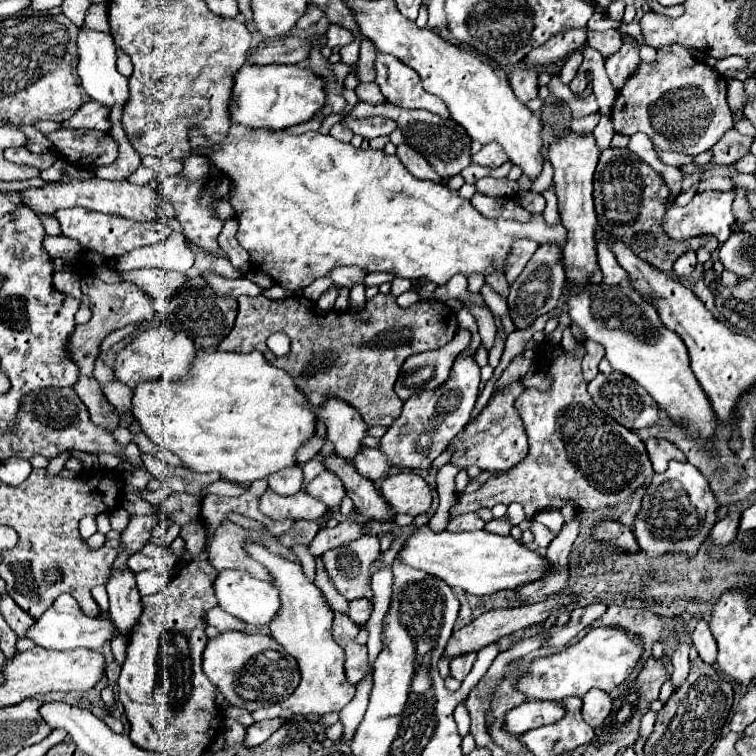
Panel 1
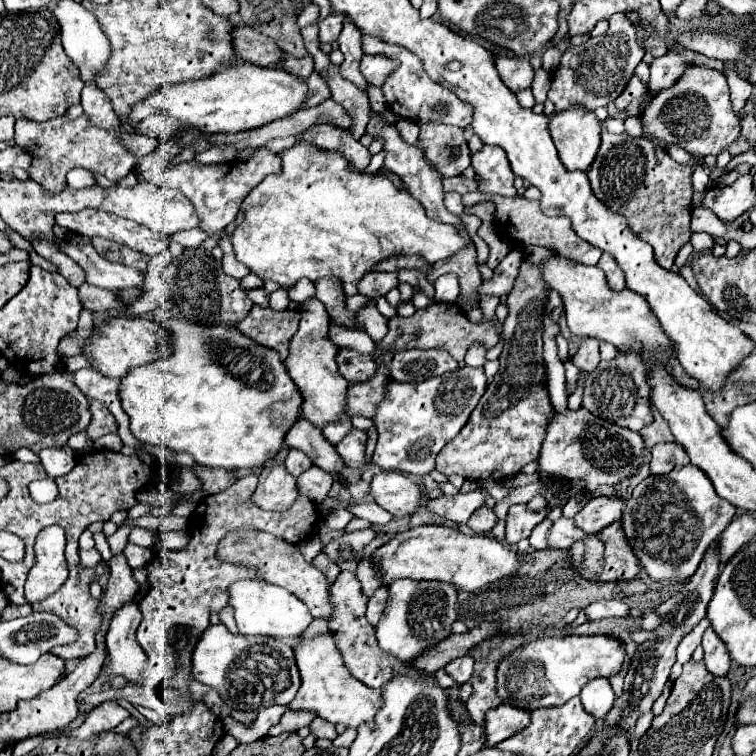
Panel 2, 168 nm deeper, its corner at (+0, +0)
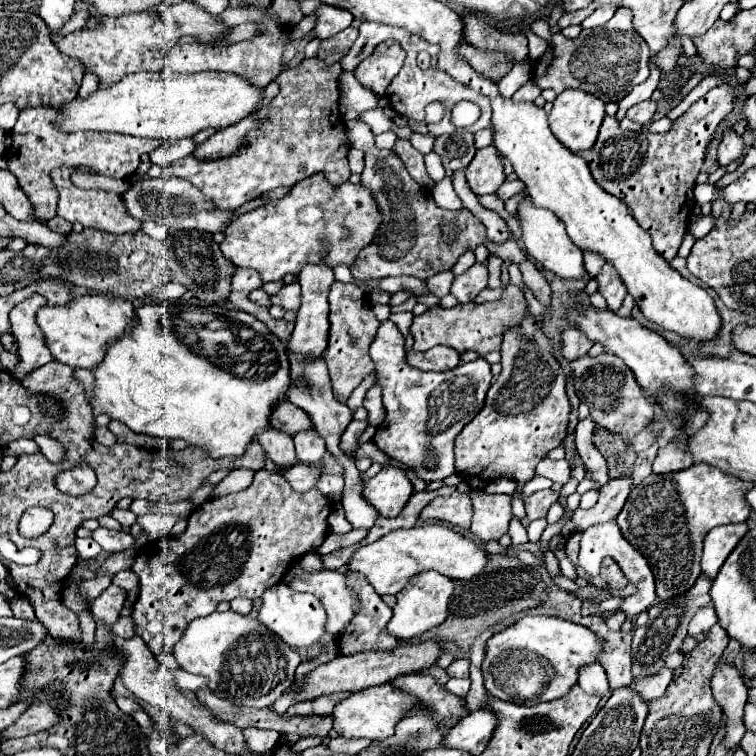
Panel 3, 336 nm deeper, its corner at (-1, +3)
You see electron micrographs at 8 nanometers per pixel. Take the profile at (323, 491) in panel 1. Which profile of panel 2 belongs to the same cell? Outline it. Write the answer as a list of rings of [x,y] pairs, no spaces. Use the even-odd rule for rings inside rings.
[[[312,465],[298,477],[298,489],[302,491],[304,497],[308,497],[314,503],[322,503],[326,499],[328,491],[332,489],[332,483],[334,483],[332,475],[318,469],[316,465]]]

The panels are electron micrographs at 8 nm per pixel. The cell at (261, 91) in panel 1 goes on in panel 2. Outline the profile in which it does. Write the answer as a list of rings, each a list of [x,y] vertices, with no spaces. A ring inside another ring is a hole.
[[[242,63],[226,67],[206,79],[180,83],[176,87],[162,87],[148,99],[134,105],[130,121],[134,133],[142,133],[158,141],[170,141],[174,133],[192,127],[208,135],[250,131],[264,127],[274,119],[284,119],[286,115],[302,109],[302,103],[306,101],[306,91],[308,87],[304,79],[284,69]]]

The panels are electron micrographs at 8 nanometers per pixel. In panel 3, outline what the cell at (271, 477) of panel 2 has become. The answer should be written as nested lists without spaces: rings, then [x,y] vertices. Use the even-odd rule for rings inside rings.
[[[267,428],[267,430],[261,432],[259,442],[265,448],[267,456],[281,470],[285,470],[285,468],[289,468],[289,466],[293,466],[297,462],[295,460],[295,446],[293,446],[293,436],[291,434],[279,432],[277,428]]]

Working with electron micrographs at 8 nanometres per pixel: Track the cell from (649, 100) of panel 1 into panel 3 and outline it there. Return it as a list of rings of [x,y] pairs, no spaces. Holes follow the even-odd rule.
[[[725,130],[723,134],[723,142],[719,146],[719,166],[727,166],[739,158],[743,158],[743,140],[737,132],[733,130]]]

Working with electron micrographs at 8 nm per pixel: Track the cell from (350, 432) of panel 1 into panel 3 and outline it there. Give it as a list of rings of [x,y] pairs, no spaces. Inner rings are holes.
[[[319,262],[315,266],[305,266],[299,274],[299,284],[301,284],[301,308],[297,312],[297,320],[295,320],[295,330],[289,338],[287,348],[291,352],[301,352],[313,358],[321,358],[323,350],[327,348],[327,334],[329,334],[329,302],[327,302],[327,294],[331,290],[331,284],[335,282],[333,270],[325,264]]]

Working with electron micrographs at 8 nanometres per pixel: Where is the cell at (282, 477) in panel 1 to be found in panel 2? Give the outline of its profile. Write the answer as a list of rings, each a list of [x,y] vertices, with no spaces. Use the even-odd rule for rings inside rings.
[[[290,449],[284,465],[286,465],[286,471],[288,471],[292,477],[300,477],[300,475],[312,465],[312,461],[308,459],[306,453],[302,453],[302,451],[298,451],[298,449]]]

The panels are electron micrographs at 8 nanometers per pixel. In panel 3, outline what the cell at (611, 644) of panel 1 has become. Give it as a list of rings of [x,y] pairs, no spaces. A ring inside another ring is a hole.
[[[523,616],[487,640],[483,678],[491,696],[515,704],[537,704],[565,696],[577,684],[579,666],[591,664],[601,652],[599,640],[581,624],[555,616]]]

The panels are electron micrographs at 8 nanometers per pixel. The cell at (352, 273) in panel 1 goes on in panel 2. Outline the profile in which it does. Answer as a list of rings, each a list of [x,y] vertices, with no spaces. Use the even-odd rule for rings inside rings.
[[[368,271],[358,283],[358,293],[366,295],[366,297],[378,297],[378,295],[386,295],[390,289],[394,289],[398,285],[396,273],[382,273],[382,271]]]

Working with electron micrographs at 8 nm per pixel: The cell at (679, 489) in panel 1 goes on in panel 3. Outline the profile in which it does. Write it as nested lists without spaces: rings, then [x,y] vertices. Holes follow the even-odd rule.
[[[695,464],[693,468],[671,474],[651,474],[641,484],[633,486],[617,516],[617,524],[627,542],[651,564],[659,600],[665,602],[683,596],[683,592],[695,584],[701,574],[699,560],[703,538],[711,528],[745,522],[749,518],[751,506],[745,498],[747,488],[747,482],[707,464]]]

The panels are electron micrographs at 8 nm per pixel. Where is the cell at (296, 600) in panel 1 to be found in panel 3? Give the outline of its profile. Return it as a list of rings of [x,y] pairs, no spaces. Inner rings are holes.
[[[381,684],[381,686],[371,686],[367,690],[361,690],[353,696],[349,696],[347,700],[343,700],[341,704],[335,706],[333,716],[335,716],[335,724],[333,728],[337,730],[339,736],[343,738],[369,738],[369,740],[385,740],[389,736],[395,734],[395,724],[411,710],[417,708],[425,708],[431,718],[435,718],[435,710],[431,706],[427,706],[423,700],[409,696],[409,692],[403,692],[399,688],[393,688],[391,684]]]

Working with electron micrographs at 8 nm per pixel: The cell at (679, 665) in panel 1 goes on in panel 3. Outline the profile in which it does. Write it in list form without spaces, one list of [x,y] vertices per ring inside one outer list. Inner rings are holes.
[[[713,606],[699,608],[699,612],[695,612],[695,616],[693,616],[691,622],[689,622],[689,636],[707,632],[715,622],[717,622],[717,614],[715,614]]]

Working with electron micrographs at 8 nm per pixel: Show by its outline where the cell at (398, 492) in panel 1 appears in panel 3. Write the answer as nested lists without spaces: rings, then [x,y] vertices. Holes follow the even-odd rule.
[[[381,468],[371,480],[363,482],[363,498],[385,518],[395,518],[413,494],[413,486],[403,470]]]

